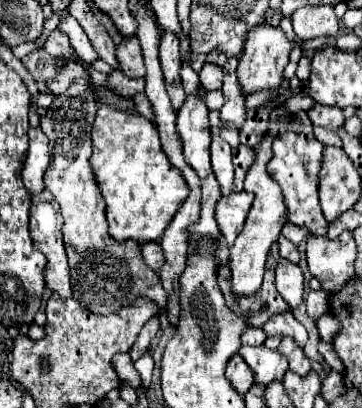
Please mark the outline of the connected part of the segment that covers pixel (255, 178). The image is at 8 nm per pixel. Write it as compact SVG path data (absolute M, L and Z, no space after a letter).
M283 107L273 109L271 117L269 117L269 129L267 129L265 137L261 139L261 143L255 145L255 161L249 167L247 177L245 177L245 191L253 193L255 201L253 201L253 207L251 207L251 211L247 215L243 231L239 233L235 245L229 249L231 251L229 265L231 265L231 271L233 271L231 291L235 295L249 295L249 293L253 293L253 291L257 291L261 287L265 261L267 261L267 251L279 239L281 229L287 223L287 207L285 207L285 201L283 201L283 195L281 195L281 189L279 189L277 181L267 173L267 163L273 157L273 149L271 149L273 141L279 137L281 127L289 125L291 121L293 121L293 113L289 113L287 109L283 109Z

